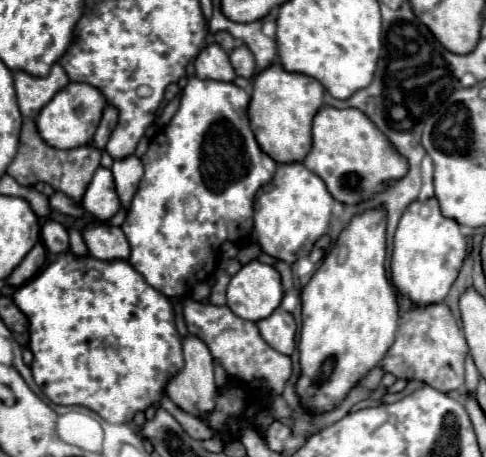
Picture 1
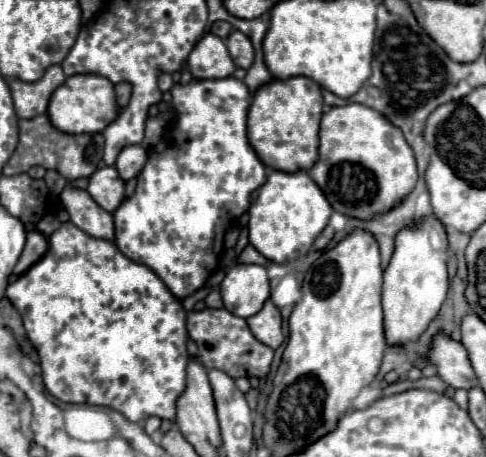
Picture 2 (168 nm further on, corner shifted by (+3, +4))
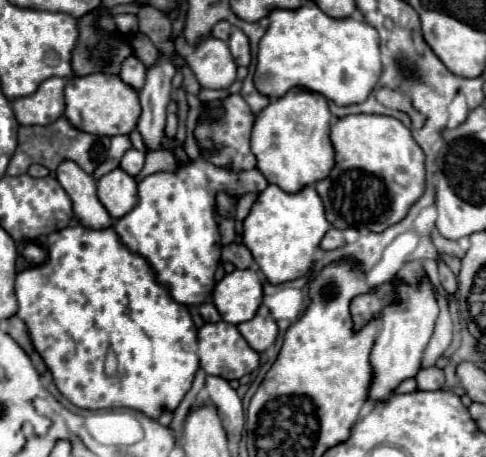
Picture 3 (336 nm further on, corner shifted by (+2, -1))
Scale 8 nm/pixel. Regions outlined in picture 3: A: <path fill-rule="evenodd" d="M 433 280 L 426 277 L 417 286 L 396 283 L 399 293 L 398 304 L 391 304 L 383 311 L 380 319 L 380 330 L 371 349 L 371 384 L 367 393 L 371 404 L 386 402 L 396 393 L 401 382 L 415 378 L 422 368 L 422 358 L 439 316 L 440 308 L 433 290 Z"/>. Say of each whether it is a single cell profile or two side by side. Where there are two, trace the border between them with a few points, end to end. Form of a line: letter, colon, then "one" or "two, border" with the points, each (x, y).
A: one

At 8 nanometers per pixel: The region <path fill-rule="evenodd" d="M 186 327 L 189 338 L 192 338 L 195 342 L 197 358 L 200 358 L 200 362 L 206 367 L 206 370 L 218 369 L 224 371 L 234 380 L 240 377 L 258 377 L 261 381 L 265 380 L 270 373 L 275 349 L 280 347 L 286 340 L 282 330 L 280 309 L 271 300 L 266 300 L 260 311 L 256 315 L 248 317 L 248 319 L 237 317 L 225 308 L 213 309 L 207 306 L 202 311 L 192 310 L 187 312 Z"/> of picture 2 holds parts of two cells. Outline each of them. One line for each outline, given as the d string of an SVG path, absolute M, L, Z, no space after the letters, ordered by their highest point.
M266 300L260 311L246 319L248 328L258 341L277 349L284 343L285 335L282 330L282 315L279 307L271 300Z
M207 306L202 311L187 312L186 327L189 338L195 342L197 358L200 358L206 370L224 371L234 380L240 377L258 377L263 381L268 377L275 350L252 335L243 317L237 317L225 308L213 309Z

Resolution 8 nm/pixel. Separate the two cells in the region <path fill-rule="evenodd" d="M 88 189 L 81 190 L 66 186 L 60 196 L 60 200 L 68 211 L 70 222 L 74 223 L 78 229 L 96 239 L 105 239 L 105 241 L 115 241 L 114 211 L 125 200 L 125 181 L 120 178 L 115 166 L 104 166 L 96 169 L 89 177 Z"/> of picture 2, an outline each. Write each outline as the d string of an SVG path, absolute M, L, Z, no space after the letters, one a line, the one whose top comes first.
M104 166L96 169L89 177L86 192L104 211L114 214L114 211L125 200L125 181L120 178L115 166Z
M66 186L63 190L57 199L62 202L64 208L68 211L70 222L96 239L114 242L113 214L98 206L86 190L69 186Z

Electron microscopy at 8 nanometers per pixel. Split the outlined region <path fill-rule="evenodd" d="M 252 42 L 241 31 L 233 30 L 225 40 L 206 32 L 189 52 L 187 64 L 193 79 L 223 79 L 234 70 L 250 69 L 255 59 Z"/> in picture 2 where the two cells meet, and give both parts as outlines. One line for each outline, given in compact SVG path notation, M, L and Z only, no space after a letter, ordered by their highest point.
M234 29L230 32L230 36L225 39L225 43L235 67L244 70L250 69L255 59L255 51L252 48L250 38Z
M209 31L197 40L197 45L189 52L187 64L193 79L223 79L233 76L237 69L225 40Z

